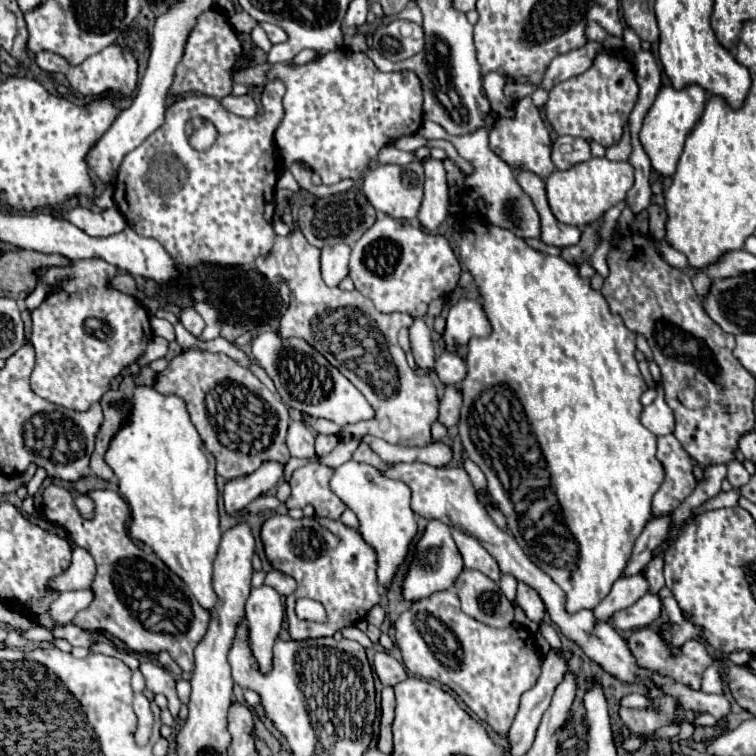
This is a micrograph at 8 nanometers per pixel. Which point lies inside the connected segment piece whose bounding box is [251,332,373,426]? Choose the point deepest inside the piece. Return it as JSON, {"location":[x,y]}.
{"location":[305,381]}

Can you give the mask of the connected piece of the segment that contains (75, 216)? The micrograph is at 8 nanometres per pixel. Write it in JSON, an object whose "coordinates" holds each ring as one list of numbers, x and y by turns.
{"coordinates":[[73,208,69,212,63,214,55,214,57,218,65,218,69,222,73,222,79,230,83,230,85,234,93,236,93,238,105,238,111,234,121,232,123,228,123,214,119,210,105,210,105,212,91,212,85,208]]}

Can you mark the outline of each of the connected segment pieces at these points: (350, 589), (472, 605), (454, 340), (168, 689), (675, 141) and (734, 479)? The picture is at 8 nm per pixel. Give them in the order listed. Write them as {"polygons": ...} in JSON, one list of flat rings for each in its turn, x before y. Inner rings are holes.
{"polygons":[[[273,514,261,528,261,538,265,544,265,554,275,570,285,572,297,580,297,590,287,596,287,620,289,634,293,640,305,638,321,638,333,636,337,630,345,626,357,624,367,612,379,604,377,590,377,556,375,550,363,540,363,536,355,530,345,534,345,540,335,536,331,530,323,528,315,518,293,520,289,516],[293,534,295,534,295,550,293,550],[299,598,313,598,323,604,327,612,325,622,299,620,295,614,295,602]],[[465,568,455,580,455,594,461,600,461,610,481,620,483,624,505,628,513,622,513,606,501,588,479,570]],[[459,300,455,306,449,308,447,314,447,328,443,332,443,340,449,352,455,352,459,346,467,346,467,342,477,336,489,336,489,320,475,300]],[[141,662,141,668,139,670,143,672,143,676,147,680,147,690,151,690,153,694,165,694,167,700,169,700,169,710,175,716,175,722,177,724,183,724,183,720,177,718,177,712,179,712,181,702,177,700,175,680,171,678,171,674,163,666,157,666,153,662]],[[669,84,659,90,653,106,649,108,649,112,643,120,639,138,651,160,651,166,661,176,673,176,673,172,677,168,677,160,681,156,681,144,685,144,685,136,689,134,689,128,693,128,693,124,697,124,697,116,701,116,703,108,705,108,705,100,707,100,707,92,697,84,687,86,683,90,675,90]],[[733,460,733,464,727,464,727,480,731,482,731,486,735,490,739,490,743,484,749,482,749,474,743,468,743,464,739,464,737,460]]]}

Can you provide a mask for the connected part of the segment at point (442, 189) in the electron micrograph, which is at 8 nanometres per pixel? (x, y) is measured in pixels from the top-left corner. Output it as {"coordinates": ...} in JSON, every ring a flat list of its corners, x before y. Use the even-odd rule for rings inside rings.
{"coordinates":[[429,158,425,164,425,196,419,208,419,222,425,230,435,232,449,216,449,188,441,160]]}

